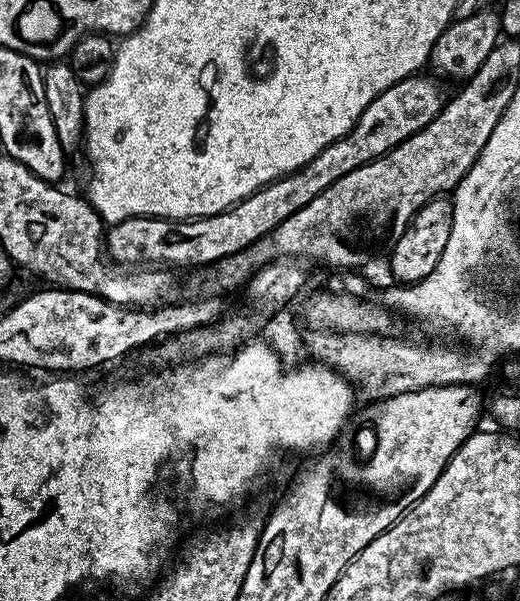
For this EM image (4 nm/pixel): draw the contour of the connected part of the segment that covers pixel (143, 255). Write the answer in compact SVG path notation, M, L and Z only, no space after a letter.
M421 77L396 79L385 91L377 94L371 104L365 106L365 111L357 117L357 121L342 138L327 144L327 148L323 148L323 152L319 152L319 156L311 159L303 169L270 181L268 186L256 190L242 202L236 202L222 214L188 220L128 218L112 223L107 230L109 257L130 268L209 268L219 260L245 250L255 244L255 240L267 236L276 226L283 224L287 216L311 204L311 200L315 200L319 192L331 188L335 180L343 180L347 172L355 172L355 168L382 158L387 152L403 144L403 140L427 128L427 124L431 124L431 120L441 114L443 97L441 98L440 88L432 82L432 77Z

